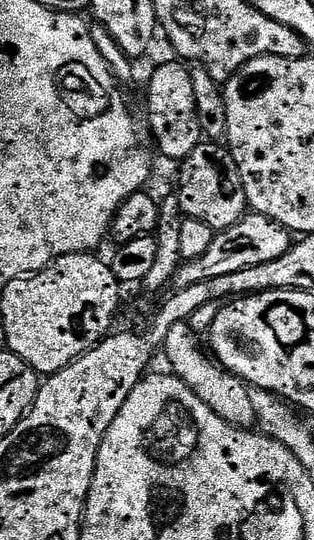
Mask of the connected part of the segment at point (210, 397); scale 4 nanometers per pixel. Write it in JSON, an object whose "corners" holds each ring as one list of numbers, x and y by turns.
{"corners":[[187,321,172,325,162,348,163,355,170,365,171,374,183,381,202,401,209,405,224,421,232,427,253,430,256,427,257,414,251,402,248,385,236,375,224,370,209,354,200,349,200,341]]}

